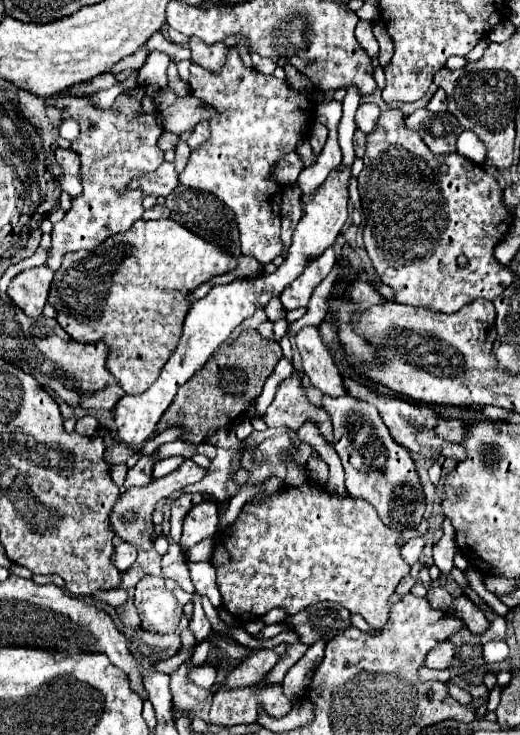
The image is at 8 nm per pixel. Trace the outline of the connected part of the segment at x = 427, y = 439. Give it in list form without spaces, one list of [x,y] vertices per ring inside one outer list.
[[[344,379],[344,387],[346,387],[346,391],[350,391],[352,397],[356,397],[356,399],[360,399],[360,401],[372,403],[372,405],[378,409],[378,413],[380,413],[384,425],[388,427],[392,439],[394,439],[396,443],[400,443],[402,447],[406,447],[408,451],[414,451],[414,453],[418,453],[418,455],[422,455],[422,457],[426,457],[426,459],[432,459],[432,461],[438,461],[438,459],[442,457],[442,459],[454,459],[456,463],[460,463],[460,459],[464,459],[464,447],[454,445],[454,443],[450,443],[450,441],[444,441],[444,439],[440,439],[440,437],[434,433],[434,427],[436,427],[438,417],[440,417],[434,409],[430,409],[430,407],[428,407],[428,409],[418,409],[416,405],[412,405],[412,403],[408,403],[408,401],[402,401],[402,399],[380,397],[380,395],[376,395],[374,391],[370,391],[368,387],[360,385],[360,383],[354,381],[354,379]]]

